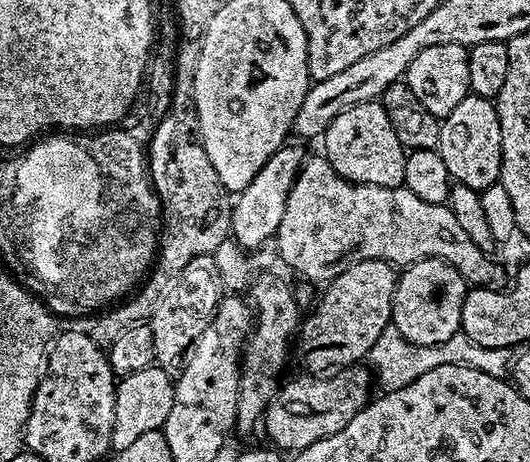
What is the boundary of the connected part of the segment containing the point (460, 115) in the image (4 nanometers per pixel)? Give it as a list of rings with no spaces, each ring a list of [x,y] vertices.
[[[468,95],[441,121],[436,151],[443,158],[450,177],[462,188],[473,188],[479,194],[501,179],[501,131],[497,106],[490,97]]]

